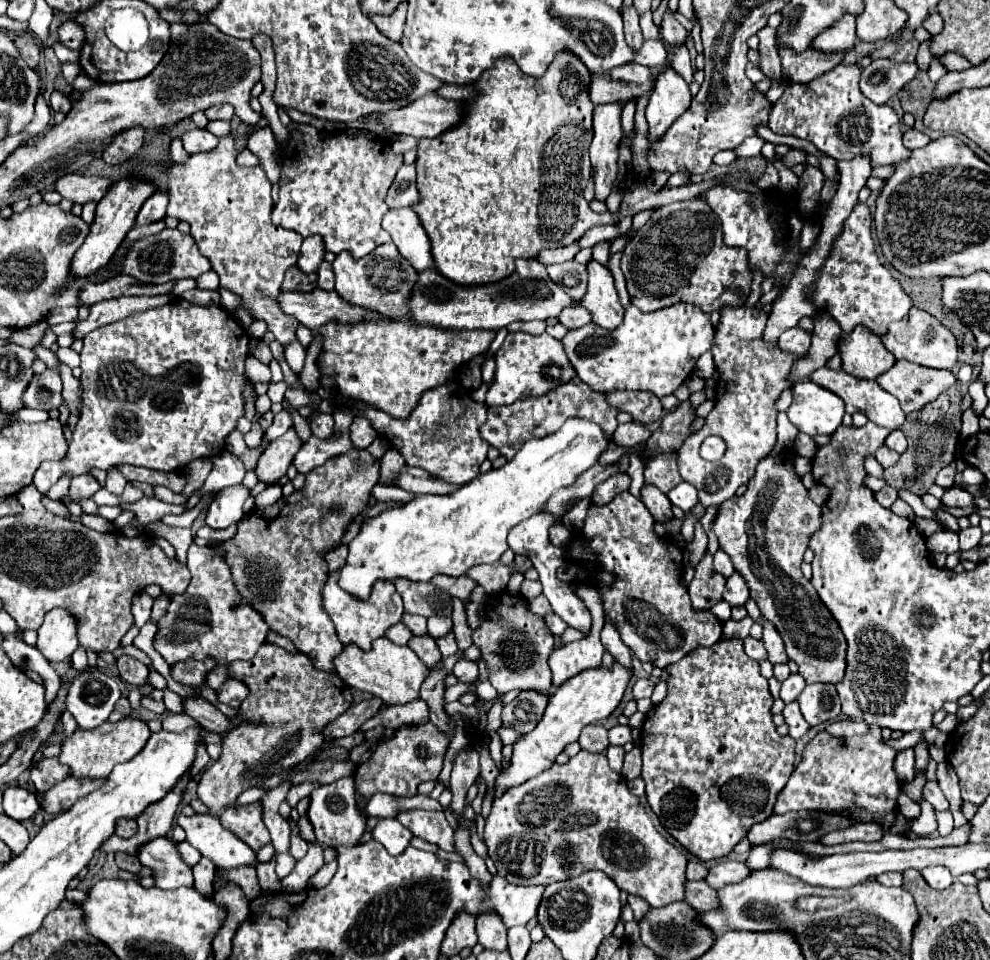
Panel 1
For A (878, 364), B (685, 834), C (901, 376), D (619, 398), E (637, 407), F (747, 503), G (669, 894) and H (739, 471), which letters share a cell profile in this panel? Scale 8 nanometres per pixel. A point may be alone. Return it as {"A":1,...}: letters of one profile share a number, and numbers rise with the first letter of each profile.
{"A":1,"B":2,"C":3,"D":4,"E":4,"F":5,"G":6,"H":7}

